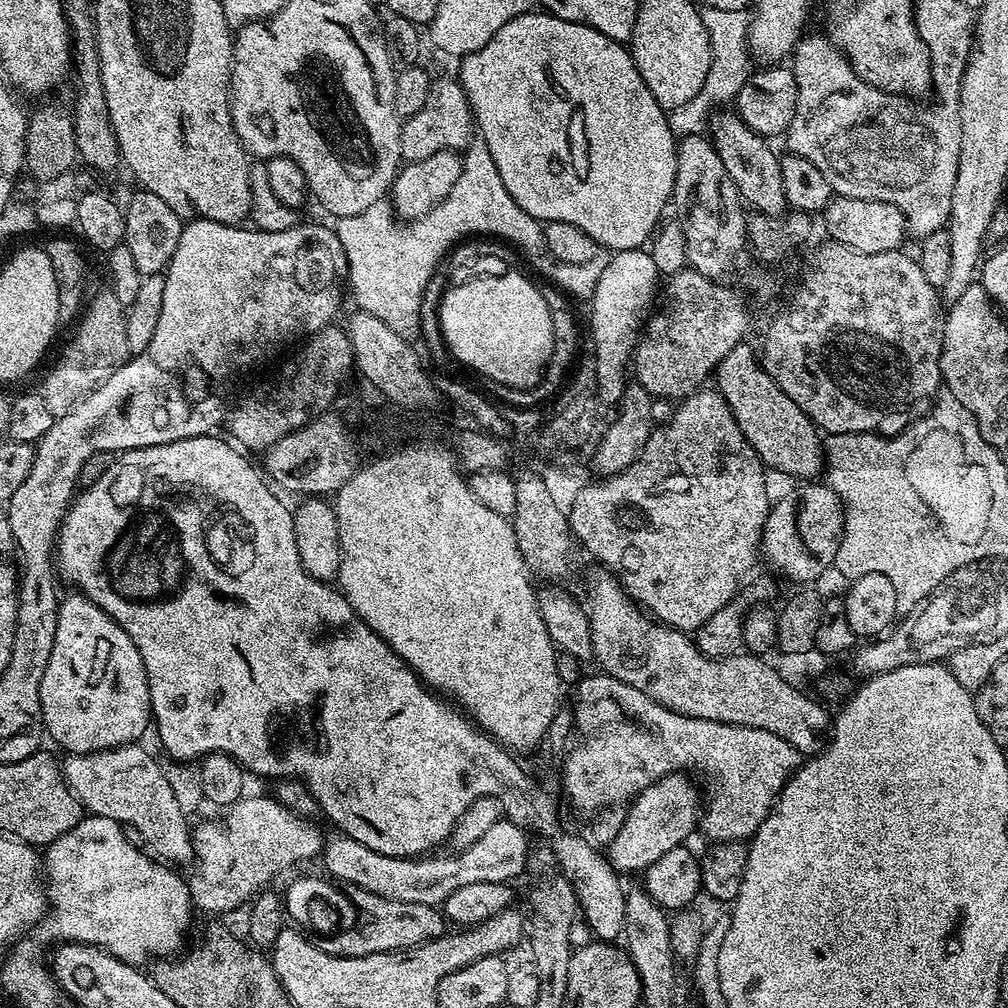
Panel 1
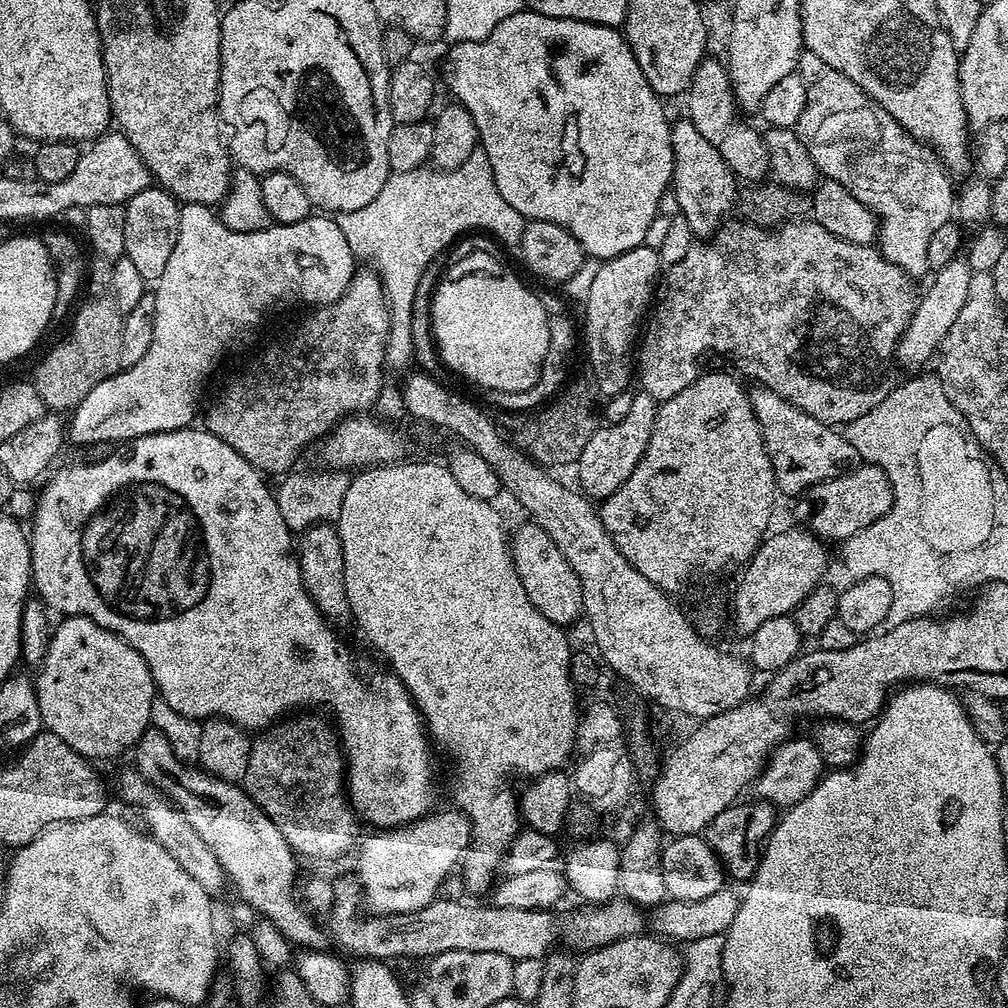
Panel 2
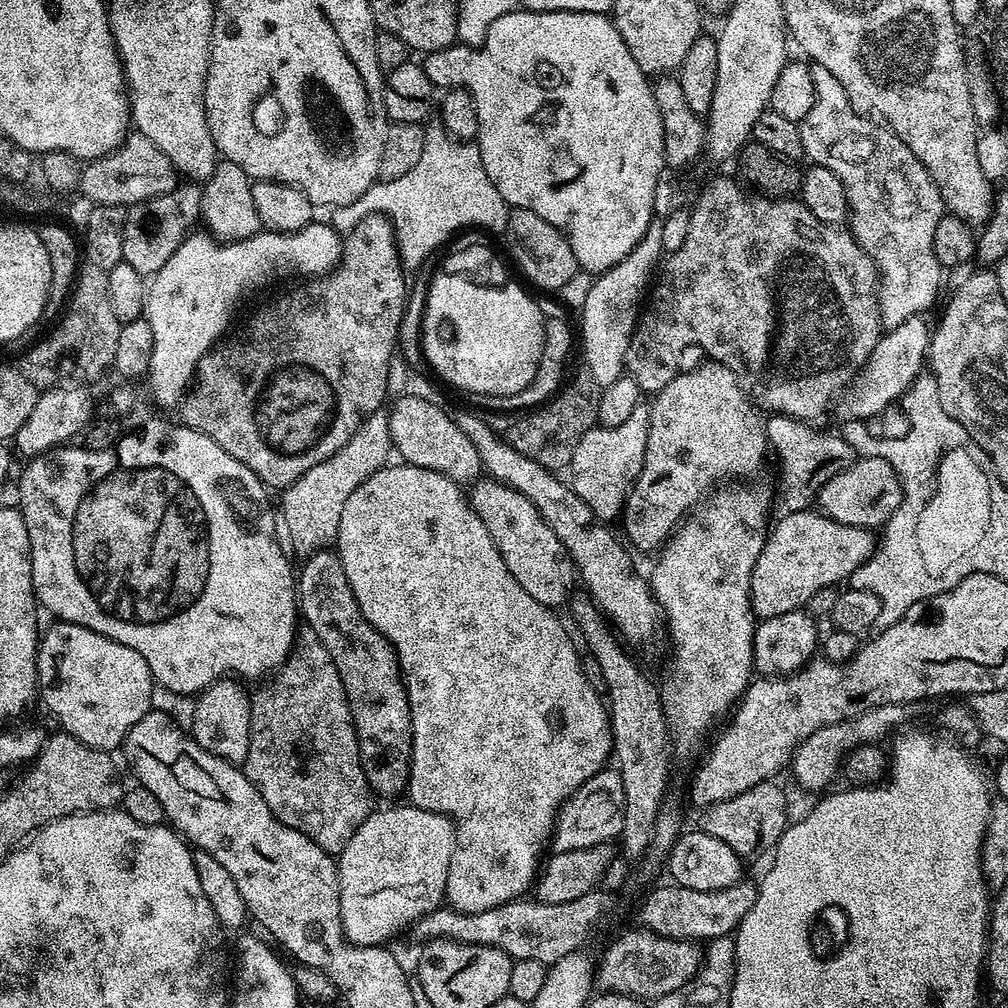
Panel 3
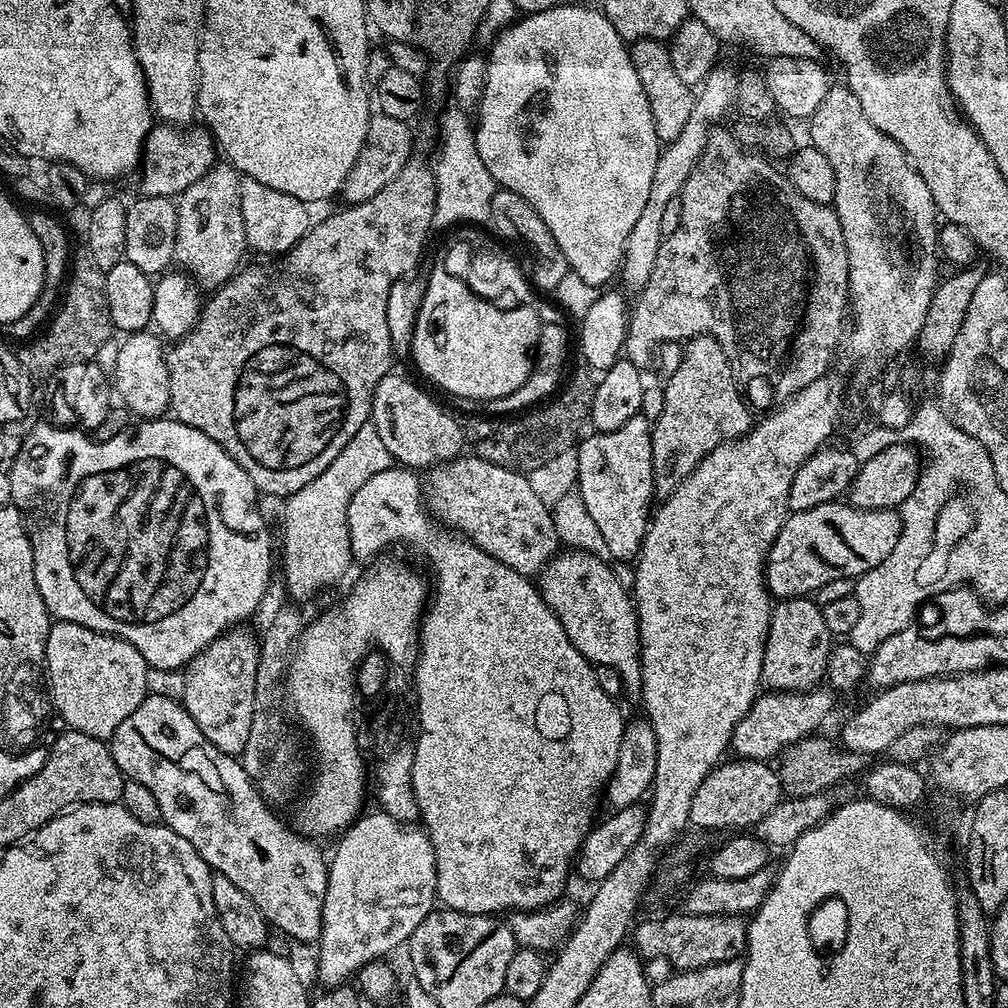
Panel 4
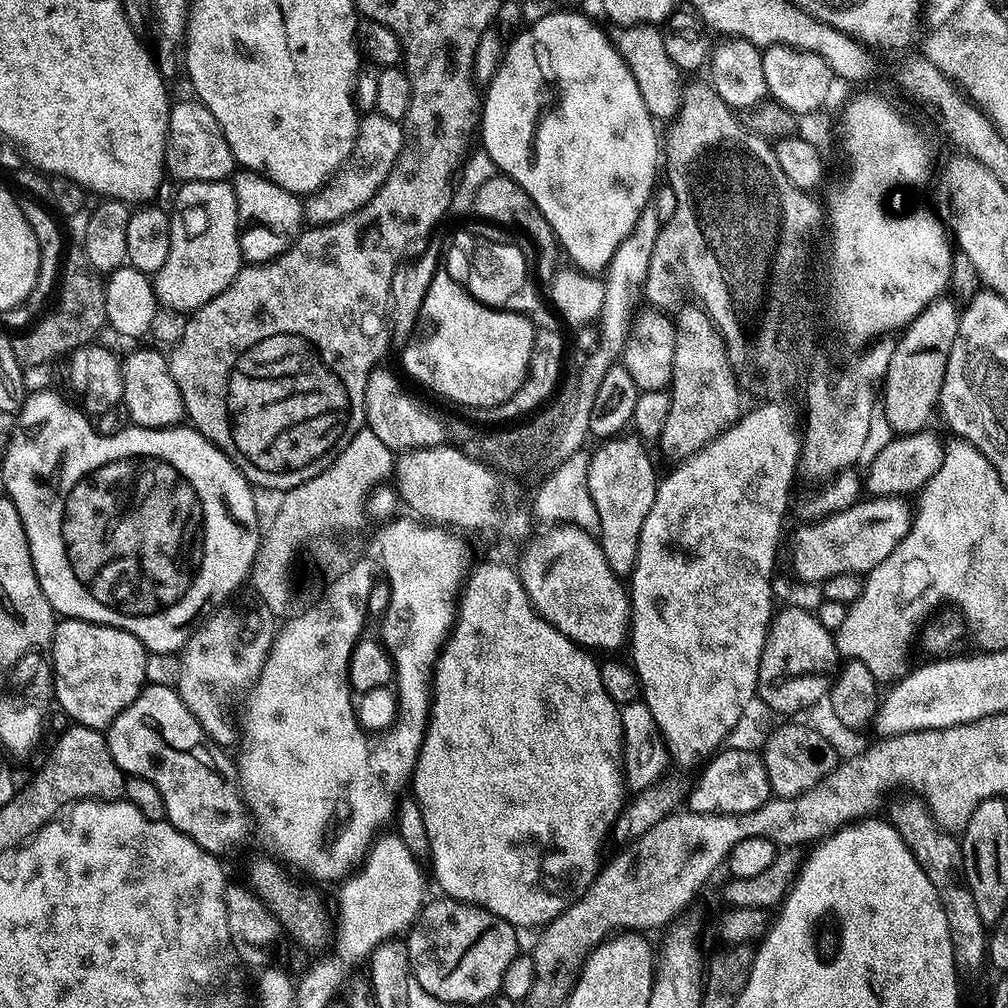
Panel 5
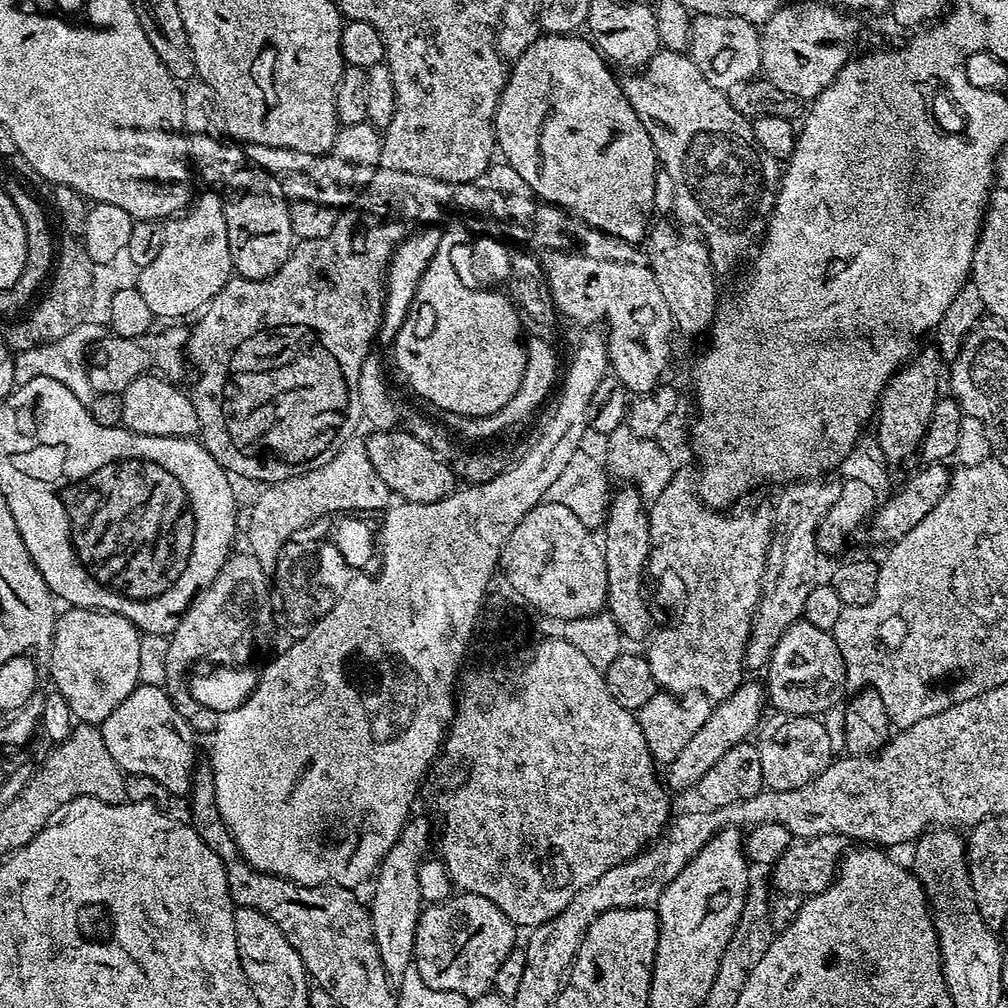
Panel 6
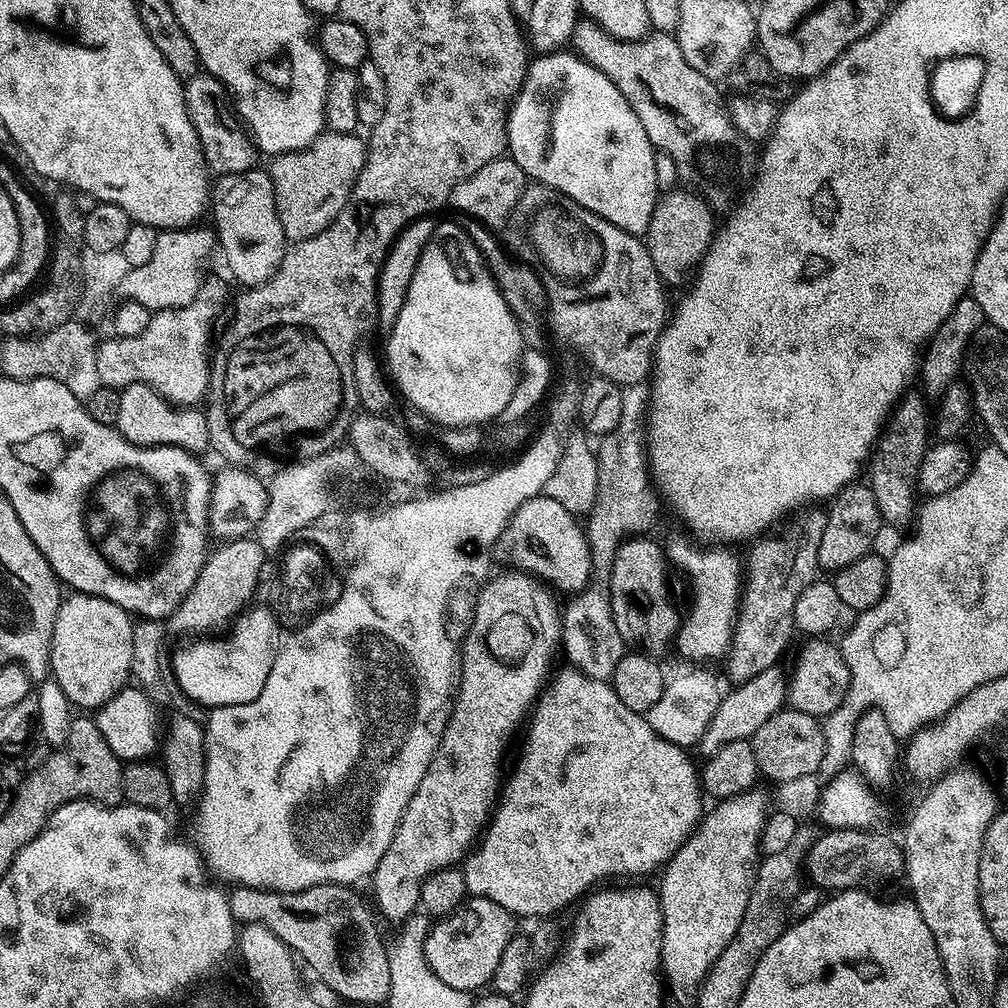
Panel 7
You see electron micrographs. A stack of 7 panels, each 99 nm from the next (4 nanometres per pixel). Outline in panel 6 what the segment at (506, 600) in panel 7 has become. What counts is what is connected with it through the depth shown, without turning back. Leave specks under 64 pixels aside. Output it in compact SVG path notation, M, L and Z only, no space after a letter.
M409 819L400 837L390 846L374 873L376 889L372 892L370 915L374 942L378 942L378 954L389 980L399 982L402 974L413 967L416 955L416 927L420 921L422 901L418 894L418 870L429 855L428 824L424 820Z

